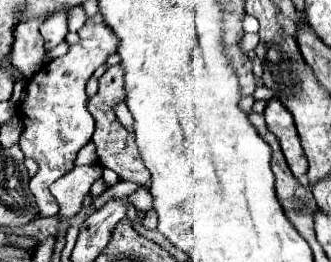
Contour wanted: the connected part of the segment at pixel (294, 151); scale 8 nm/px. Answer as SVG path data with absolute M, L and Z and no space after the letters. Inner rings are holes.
M272 97L268 101L268 105L266 105L264 117L266 117L268 129L280 141L280 147L284 151L284 157L288 161L288 167L290 167L292 175L294 177L304 175L308 171L308 161L304 157L304 151L302 151L302 145L300 145L300 139L298 139L292 115L288 113L288 109L276 97Z

